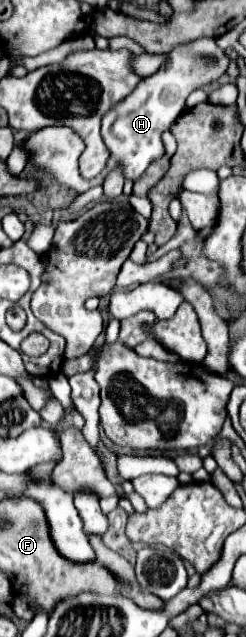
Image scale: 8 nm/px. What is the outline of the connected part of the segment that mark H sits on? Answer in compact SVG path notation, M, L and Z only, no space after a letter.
M200 39L192 45L182 45L170 51L168 61L150 77L144 77L140 85L120 103L116 103L102 117L102 141L110 149L106 175L112 169L122 167L124 179L138 181L148 165L164 155L162 133L180 117L186 109L186 97L190 91L200 89L204 83L216 81L228 65L226 53L214 45L212 39Z

